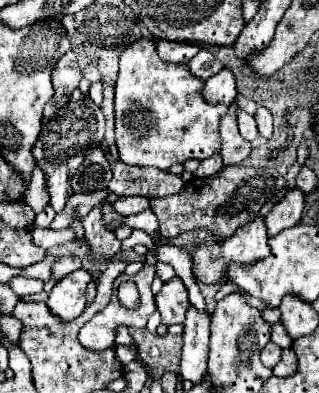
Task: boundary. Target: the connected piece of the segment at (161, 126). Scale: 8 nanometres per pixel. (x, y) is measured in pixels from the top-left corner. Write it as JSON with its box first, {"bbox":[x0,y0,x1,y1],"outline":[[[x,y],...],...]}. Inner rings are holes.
{"bbox":[115,39,225,169],"outline":[[[139,39],[127,45],[119,57],[115,87],[115,141],[119,159],[127,165],[169,169],[187,159],[209,159],[219,153],[219,121],[225,105],[211,105],[203,97],[203,81],[185,63],[165,63],[157,53],[157,41]],[[147,109],[151,115],[131,115]]]}

